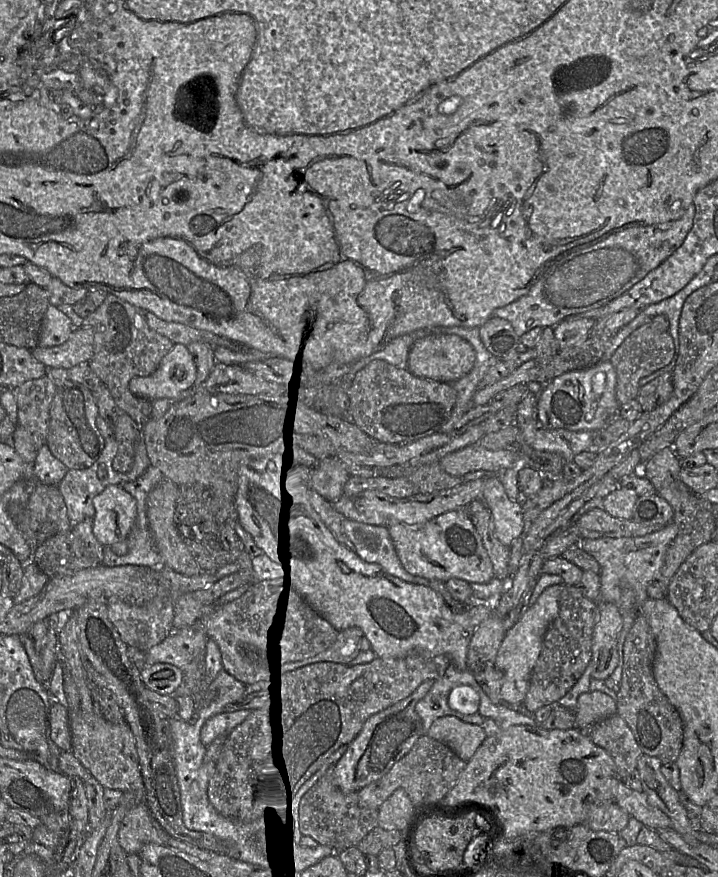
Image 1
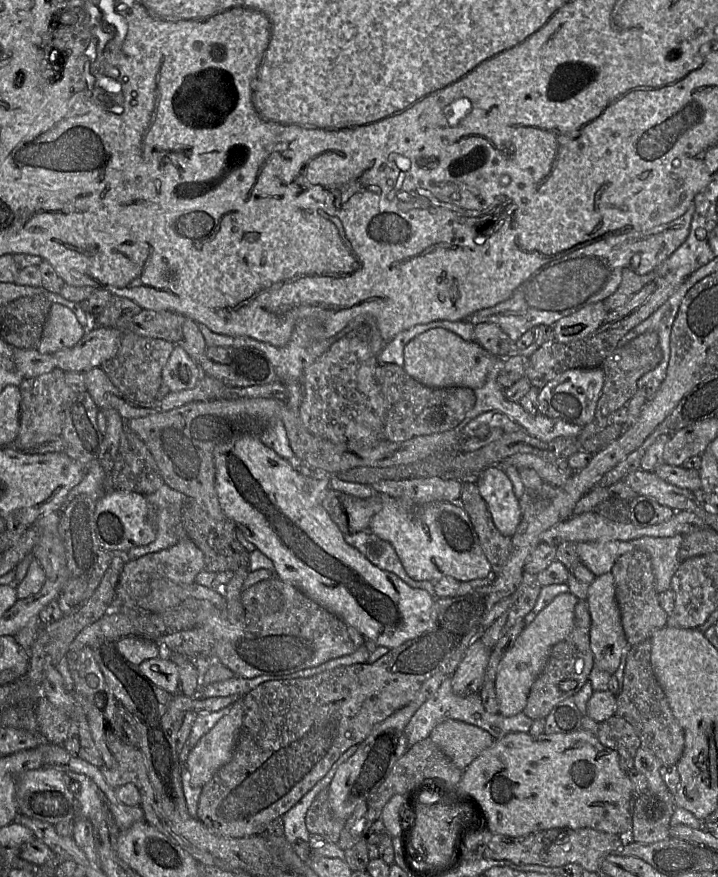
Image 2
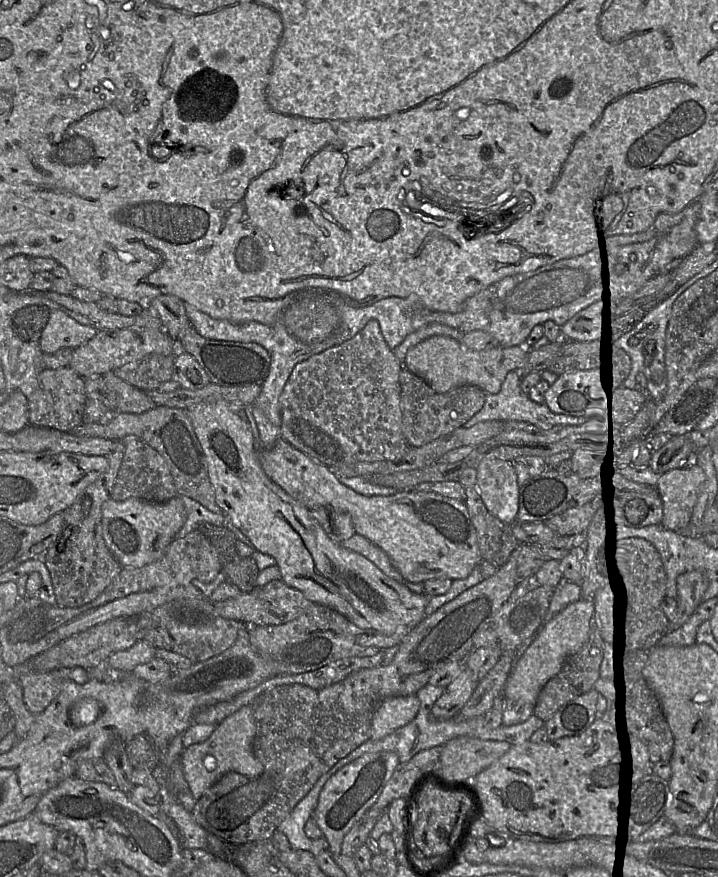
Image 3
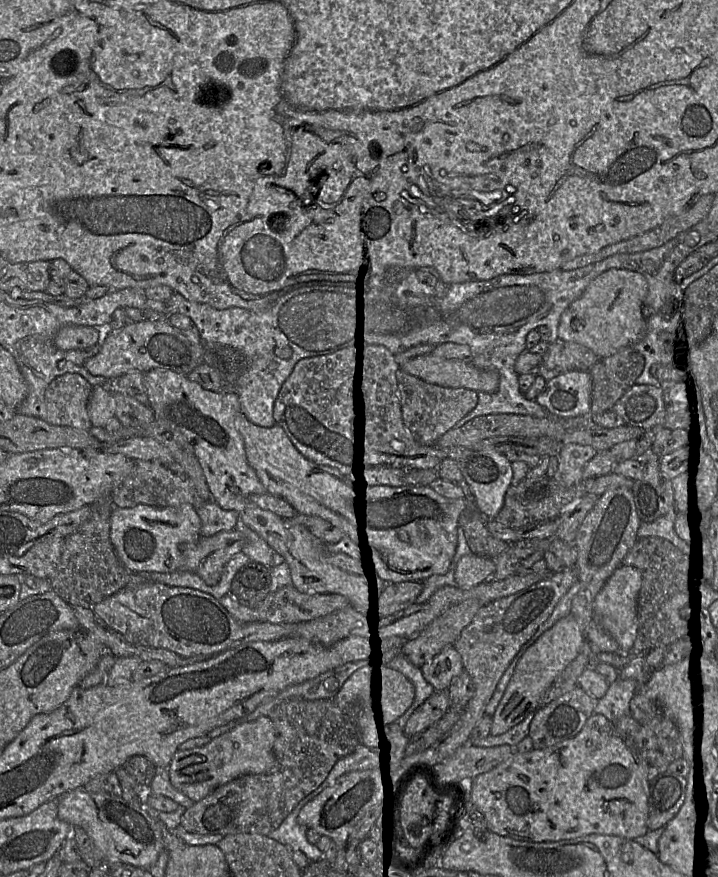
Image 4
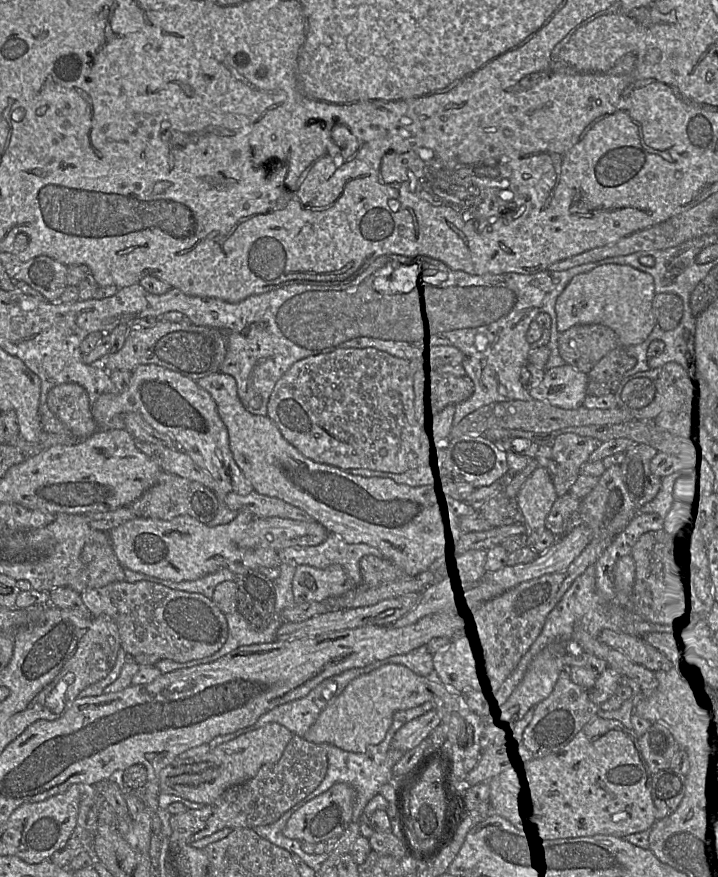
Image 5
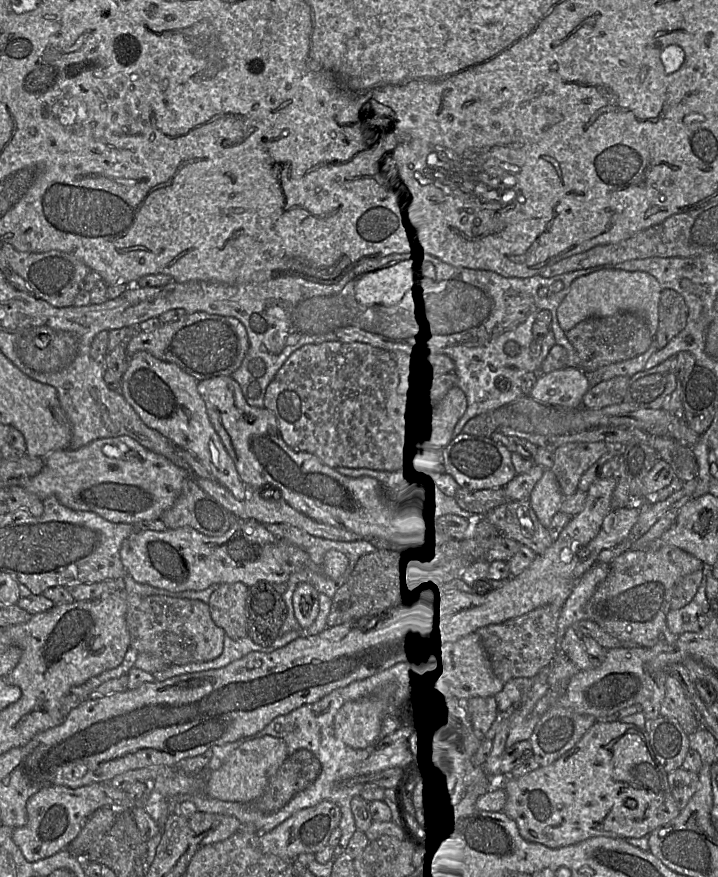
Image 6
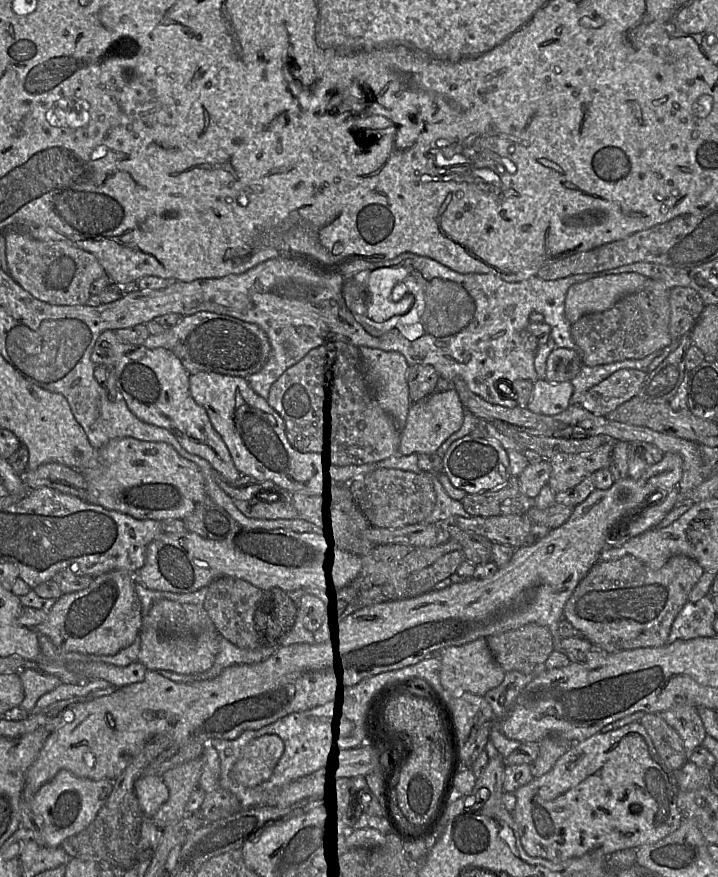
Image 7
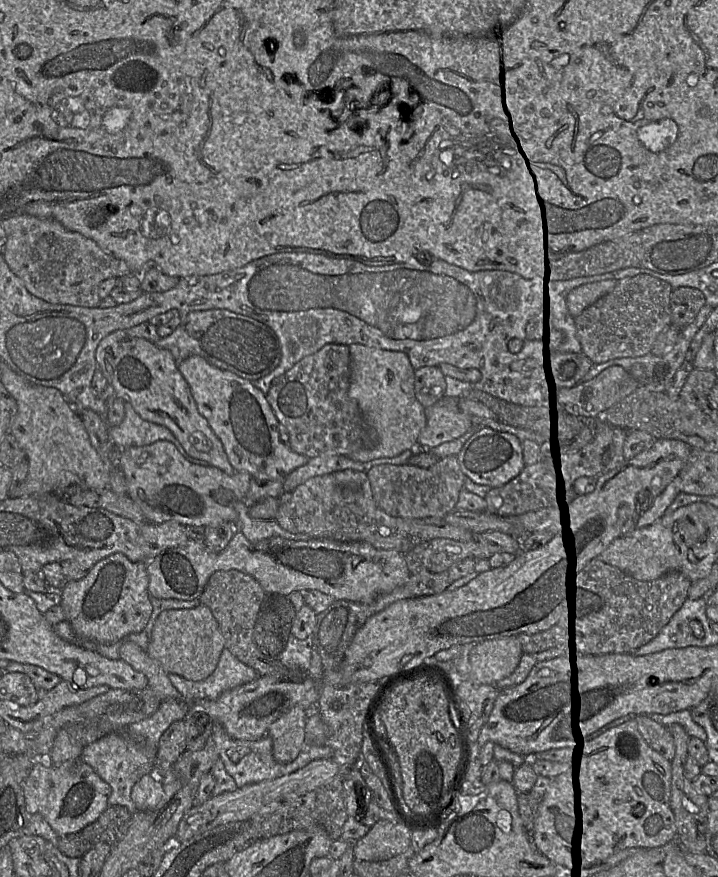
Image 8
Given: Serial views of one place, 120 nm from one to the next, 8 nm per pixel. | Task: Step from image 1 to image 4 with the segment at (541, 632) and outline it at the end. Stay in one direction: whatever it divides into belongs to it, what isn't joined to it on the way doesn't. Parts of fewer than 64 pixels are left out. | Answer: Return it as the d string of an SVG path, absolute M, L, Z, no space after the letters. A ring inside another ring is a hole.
M570 614L546 631L523 655L515 673L492 716L490 735L504 734L532 711L540 707L541 699L562 671L578 656L586 638L575 618Z

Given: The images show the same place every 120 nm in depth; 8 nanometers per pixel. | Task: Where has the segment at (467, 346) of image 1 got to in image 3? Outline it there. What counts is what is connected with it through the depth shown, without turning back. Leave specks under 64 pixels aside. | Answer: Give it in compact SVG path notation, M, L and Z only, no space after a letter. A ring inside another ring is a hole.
M435 335L409 349L403 367L422 378L438 393L445 393L462 385L474 385L485 393L497 394L506 375L525 366L528 353L524 343L511 347L494 345L476 351L451 337Z

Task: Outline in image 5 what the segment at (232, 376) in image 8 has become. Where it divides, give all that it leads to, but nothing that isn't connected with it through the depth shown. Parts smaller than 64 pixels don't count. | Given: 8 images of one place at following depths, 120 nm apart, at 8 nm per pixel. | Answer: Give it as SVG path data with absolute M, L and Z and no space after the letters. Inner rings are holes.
M219 371L196 382L215 401L218 414L228 431L233 458L254 491L302 509L328 533L336 534L347 543L364 543L377 548L382 557L395 564L405 577L420 575L452 547L455 527L453 512L429 487L410 487L389 478L352 475L338 467L315 462L291 445L268 415L253 415L243 407L236 380L231 375Z

